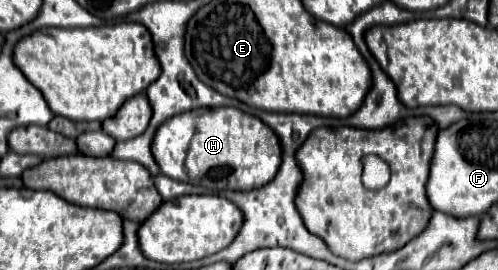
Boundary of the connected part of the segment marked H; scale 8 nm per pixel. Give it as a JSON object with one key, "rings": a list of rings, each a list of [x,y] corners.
{"rings":[[[221,106],[221,108],[203,108],[203,110],[191,110],[183,112],[165,124],[159,126],[159,132],[153,140],[153,156],[163,168],[165,176],[171,176],[173,180],[183,180],[189,184],[199,184],[207,190],[253,190],[269,180],[275,178],[279,172],[283,148],[279,144],[277,134],[261,122],[257,116],[247,114],[233,106]]]}

